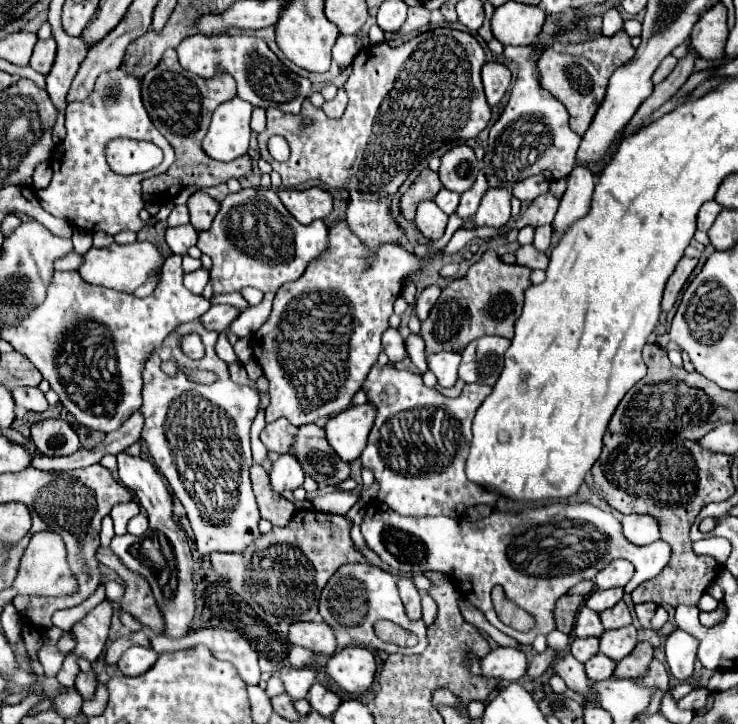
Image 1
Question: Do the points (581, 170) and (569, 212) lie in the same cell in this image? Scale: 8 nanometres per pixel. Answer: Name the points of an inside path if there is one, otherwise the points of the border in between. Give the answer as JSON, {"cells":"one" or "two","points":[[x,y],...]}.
{"cells":"one","points":[[575,210]]}

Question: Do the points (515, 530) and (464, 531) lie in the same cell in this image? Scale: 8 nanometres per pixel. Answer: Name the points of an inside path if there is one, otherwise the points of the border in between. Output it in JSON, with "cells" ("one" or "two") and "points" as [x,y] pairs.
{"cells":"one","points":[[489,541]]}

